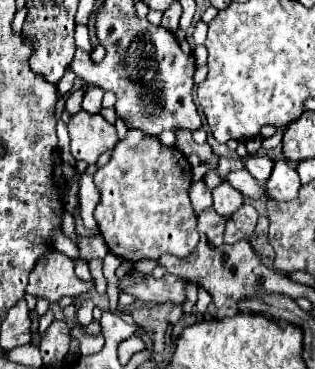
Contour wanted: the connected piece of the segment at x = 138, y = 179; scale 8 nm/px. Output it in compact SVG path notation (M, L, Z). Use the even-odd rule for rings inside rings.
M128 130L128 136L114 146L110 162L98 168L98 172L94 174L94 184L100 192L100 202L94 210L94 218L98 222L102 238L116 256L122 256L130 262L142 258L158 260L162 254L174 254L178 258L184 258L198 246L200 236L196 230L196 214L188 198L188 190L192 184L188 160L176 148L164 146L156 136L146 136L144 132Z

